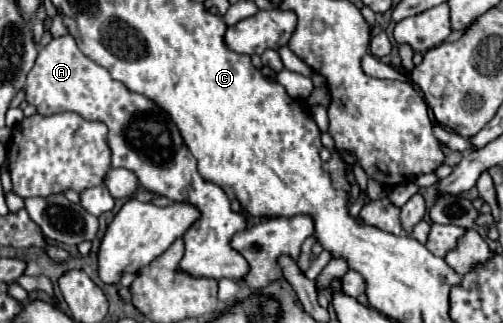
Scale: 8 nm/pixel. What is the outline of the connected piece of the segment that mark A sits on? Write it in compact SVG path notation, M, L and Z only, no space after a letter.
M70 35L52 39L40 49L24 91L26 101L36 105L42 115L74 111L88 121L104 121L108 125L114 167L134 171L140 185L156 195L164 195L172 201L192 201L192 205L200 209L200 219L184 233L186 253L180 261L182 271L194 277L228 277L232 281L242 281L246 277L250 265L246 265L246 259L236 249L230 249L230 237L244 231L248 225L246 215L242 211L232 211L226 193L198 173L194 155L188 151L178 127L162 107L144 95L130 93L124 83L112 79L104 67L84 57Z

